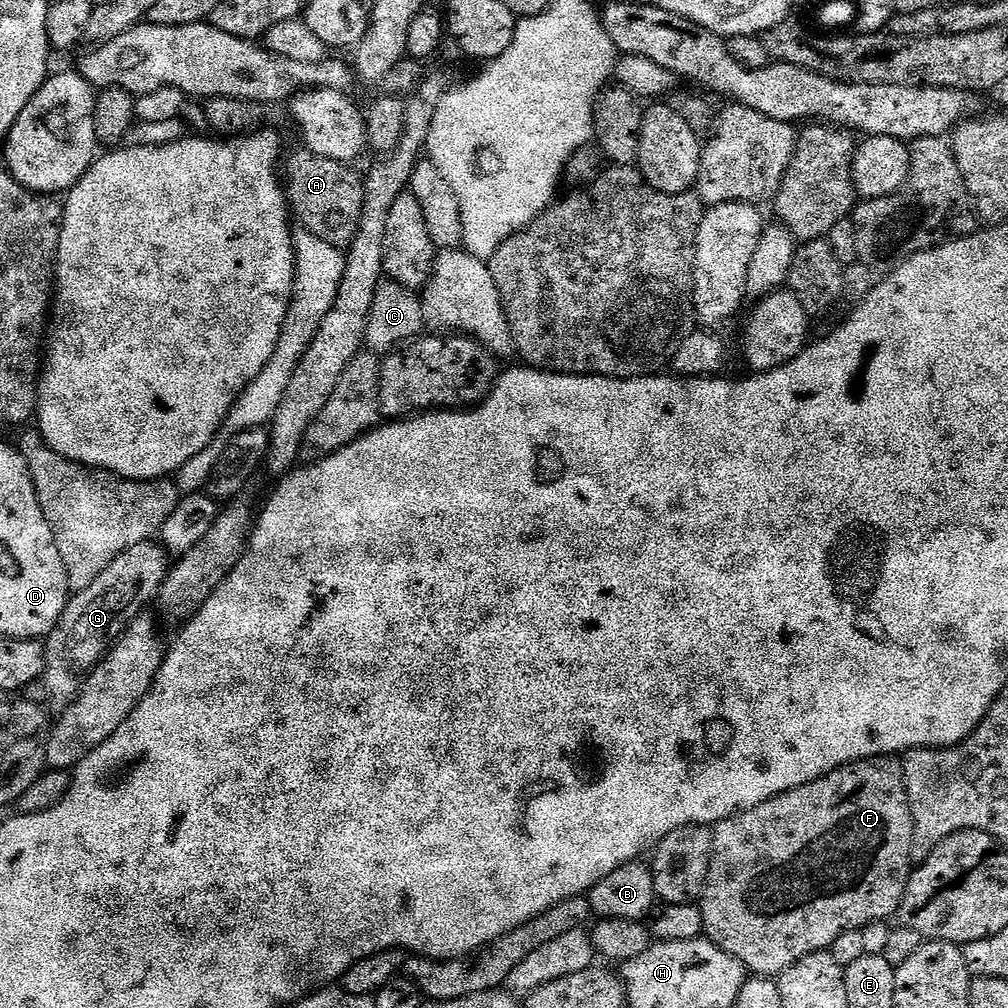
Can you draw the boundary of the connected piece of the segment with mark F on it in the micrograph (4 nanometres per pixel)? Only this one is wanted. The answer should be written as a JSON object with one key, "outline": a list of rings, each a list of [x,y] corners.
{"outline":[[[895,755],[871,756],[865,760],[855,760],[843,764],[827,772],[822,778],[814,782],[806,782],[794,790],[786,790],[758,806],[737,816],[719,820],[711,829],[712,857],[708,867],[708,880],[704,884],[704,891],[698,903],[704,919],[704,936],[716,944],[723,952],[738,958],[742,966],[749,973],[758,976],[779,977],[781,972],[794,966],[802,958],[815,952],[831,949],[834,938],[838,934],[846,934],[855,928],[863,930],[867,924],[879,920],[887,921],[888,916],[895,917],[900,910],[900,903],[908,885],[908,877],[912,875],[912,815],[910,802],[906,794],[903,763]]]}

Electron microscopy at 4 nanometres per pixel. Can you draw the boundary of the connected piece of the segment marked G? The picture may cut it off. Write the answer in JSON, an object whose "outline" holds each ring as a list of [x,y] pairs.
{"outline":[[[147,540],[130,546],[94,578],[86,590],[69,599],[63,614],[43,641],[44,675],[42,677],[53,713],[59,714],[76,701],[85,678],[108,655],[112,645],[128,628],[128,623],[157,599],[170,567],[170,557],[159,543]]]}

